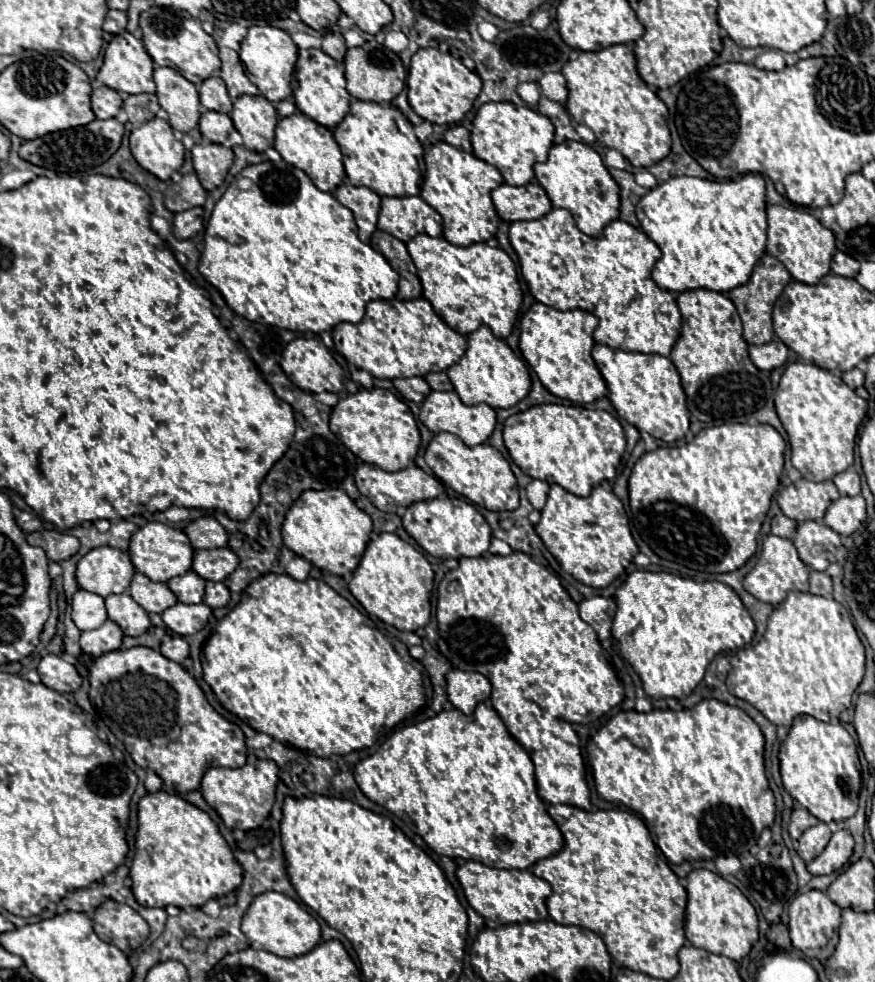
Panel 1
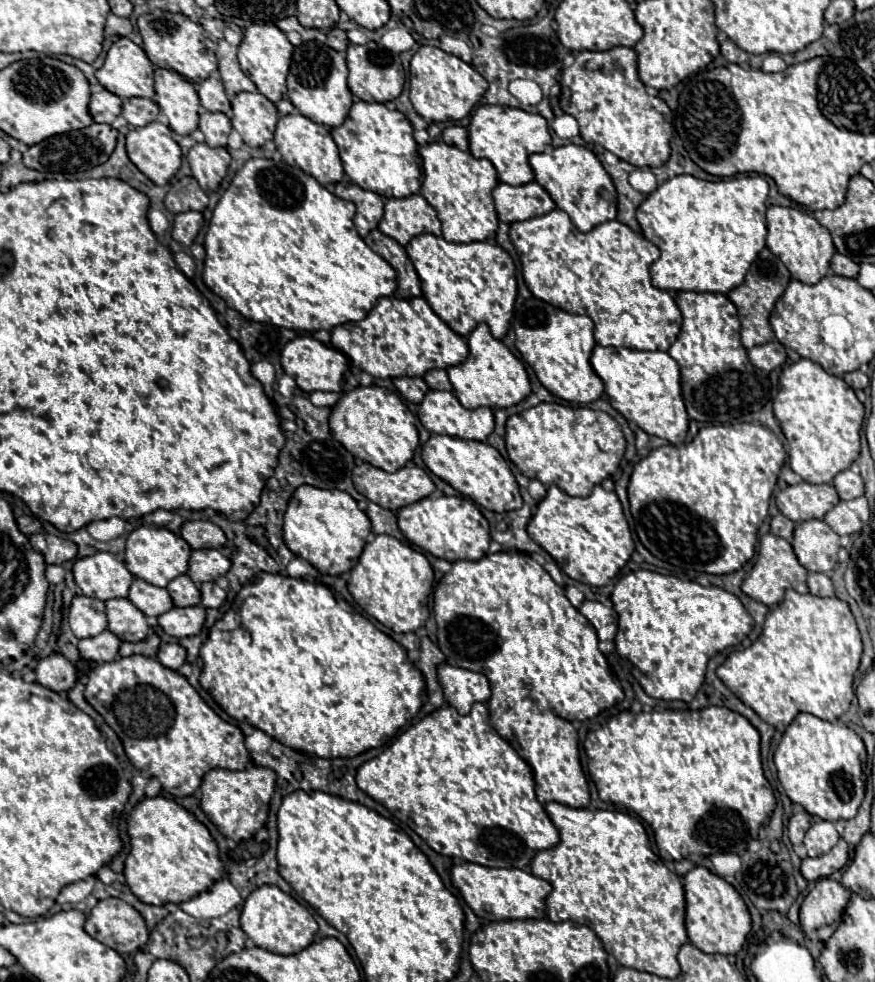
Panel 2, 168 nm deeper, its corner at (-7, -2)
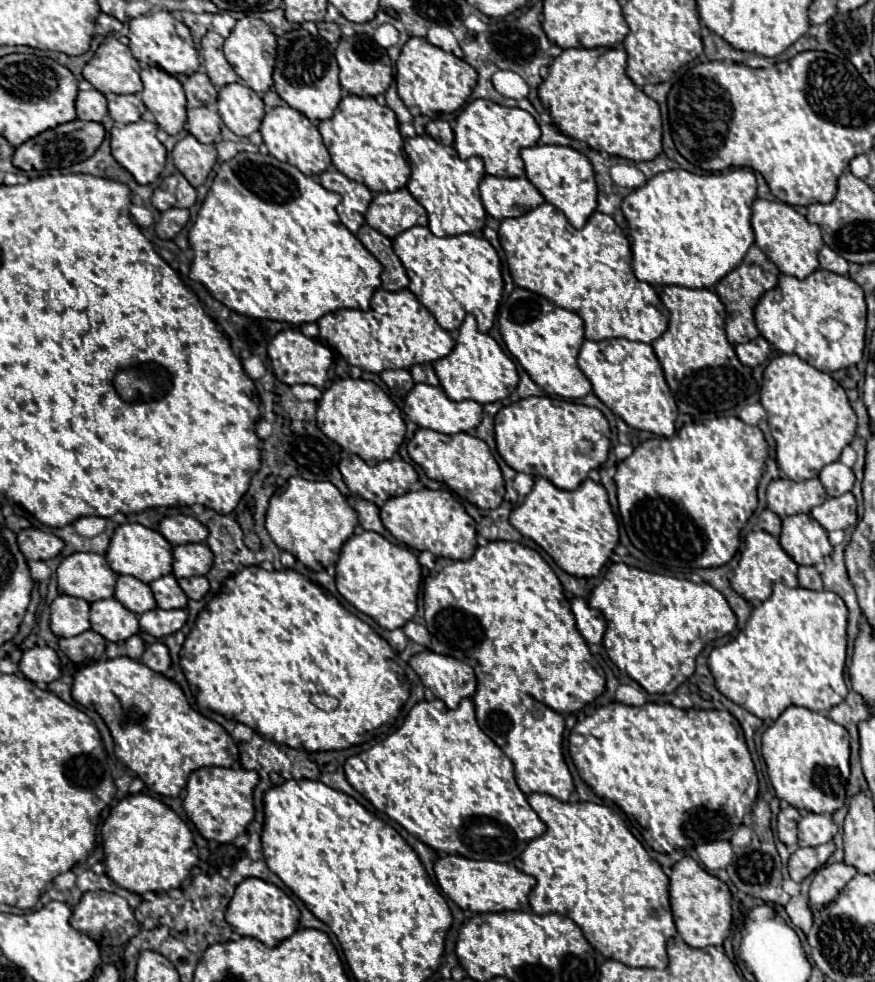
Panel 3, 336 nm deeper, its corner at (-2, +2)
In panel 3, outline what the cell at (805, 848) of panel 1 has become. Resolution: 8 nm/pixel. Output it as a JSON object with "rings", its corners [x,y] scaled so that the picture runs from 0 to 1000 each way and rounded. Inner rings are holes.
{"rings":[[[921,827],[912,837],[912,855],[914,855],[912,859],[914,862],[944,859],[953,853],[955,847],[958,847],[958,843],[949,831]]]}

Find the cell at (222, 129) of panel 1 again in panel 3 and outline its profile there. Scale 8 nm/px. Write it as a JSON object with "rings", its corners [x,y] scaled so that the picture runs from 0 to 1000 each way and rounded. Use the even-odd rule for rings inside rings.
{"rings":[[[215,110],[215,122],[215,132],[226,145],[242,147],[251,136],[251,118],[245,110]]]}

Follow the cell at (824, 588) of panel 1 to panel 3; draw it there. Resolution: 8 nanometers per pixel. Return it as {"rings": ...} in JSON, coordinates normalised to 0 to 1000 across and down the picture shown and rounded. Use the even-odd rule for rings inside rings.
{"rings":[[[930,576],[912,578],[912,595],[914,599],[923,599],[923,601],[939,601],[939,589]]]}

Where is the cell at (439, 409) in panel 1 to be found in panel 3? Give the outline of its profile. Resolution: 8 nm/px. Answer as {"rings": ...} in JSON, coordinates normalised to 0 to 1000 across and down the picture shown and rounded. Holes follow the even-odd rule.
{"rings":[[[475,391],[464,407],[462,407],[462,422],[478,434],[482,436],[491,436],[505,442],[523,442],[523,440],[537,440],[542,438],[549,428],[551,428],[551,413],[542,407],[528,407],[528,409],[519,409],[514,407],[507,397],[503,393],[491,393],[491,391]]]}

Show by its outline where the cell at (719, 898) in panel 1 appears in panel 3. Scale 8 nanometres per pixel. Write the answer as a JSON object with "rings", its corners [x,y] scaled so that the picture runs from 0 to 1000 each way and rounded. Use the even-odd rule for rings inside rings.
{"rings":[[[782,872],[768,882],[763,910],[766,910],[770,941],[786,963],[791,965],[823,963],[832,955],[834,941],[837,941],[834,906],[825,896],[809,890],[795,876],[791,876],[789,872]]]}

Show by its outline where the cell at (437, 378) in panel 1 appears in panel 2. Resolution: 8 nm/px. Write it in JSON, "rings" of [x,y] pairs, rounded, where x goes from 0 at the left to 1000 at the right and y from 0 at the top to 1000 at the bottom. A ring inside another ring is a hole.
{"rings":[[[490,377],[486,383],[483,383],[483,387],[488,389],[488,393],[490,395],[495,395],[495,397],[518,397],[518,393],[515,393],[515,389],[513,389],[513,383],[511,383],[511,377]]]}

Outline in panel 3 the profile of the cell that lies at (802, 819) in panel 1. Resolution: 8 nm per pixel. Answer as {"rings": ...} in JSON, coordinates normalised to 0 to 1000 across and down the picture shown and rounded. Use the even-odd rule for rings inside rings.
{"rings":[[[896,821],[889,829],[889,853],[903,862],[903,859],[910,859],[912,853],[910,853],[910,839],[914,835],[914,827],[905,821]]]}

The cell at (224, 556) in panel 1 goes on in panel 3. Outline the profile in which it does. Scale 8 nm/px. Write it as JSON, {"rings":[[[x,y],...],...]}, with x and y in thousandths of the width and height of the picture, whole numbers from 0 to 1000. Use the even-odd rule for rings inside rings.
{"rings":[[[210,554],[197,560],[197,585],[201,589],[219,589],[238,585],[242,576],[242,562],[235,554]]]}

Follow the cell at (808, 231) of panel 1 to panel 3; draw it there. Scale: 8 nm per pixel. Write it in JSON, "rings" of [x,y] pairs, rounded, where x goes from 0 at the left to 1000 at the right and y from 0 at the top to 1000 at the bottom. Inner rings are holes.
{"rings":[[[864,204],[859,208],[859,234],[864,242],[864,251],[889,271],[894,279],[921,283],[935,273],[935,257],[942,251],[937,232],[926,228],[917,218],[912,218],[906,210],[880,204]]]}

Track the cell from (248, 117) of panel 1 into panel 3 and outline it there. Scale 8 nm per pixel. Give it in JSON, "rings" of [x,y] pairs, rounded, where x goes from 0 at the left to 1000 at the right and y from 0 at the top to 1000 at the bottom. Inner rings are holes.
{"rings":[[[263,86],[249,92],[249,116],[270,138],[286,138],[302,120],[299,100],[279,86]]]}

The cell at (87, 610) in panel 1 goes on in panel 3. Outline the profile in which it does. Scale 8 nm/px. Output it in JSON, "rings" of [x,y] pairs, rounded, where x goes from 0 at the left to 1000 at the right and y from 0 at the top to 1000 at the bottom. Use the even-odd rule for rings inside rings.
{"rings":[[[69,605],[57,615],[57,640],[66,650],[89,648],[103,642],[103,615],[94,609]]]}

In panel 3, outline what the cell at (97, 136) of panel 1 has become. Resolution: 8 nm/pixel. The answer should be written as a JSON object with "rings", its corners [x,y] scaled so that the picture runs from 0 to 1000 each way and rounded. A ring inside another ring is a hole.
{"rings":[[[82,122],[75,126],[69,126],[64,130],[50,132],[48,136],[30,143],[23,147],[14,159],[14,167],[23,173],[50,173],[50,171],[78,171],[80,167],[89,167],[107,157],[107,153],[119,143],[119,128],[112,124],[94,124]]]}

